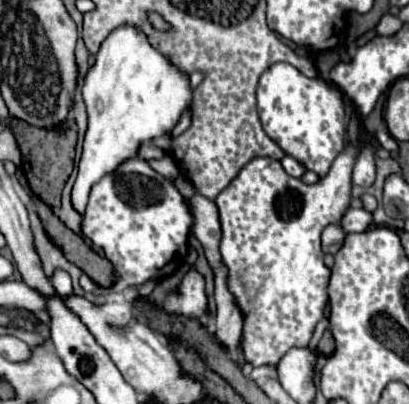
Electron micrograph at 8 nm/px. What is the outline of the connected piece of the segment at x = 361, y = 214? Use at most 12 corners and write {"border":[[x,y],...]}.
{"border":[[347,209],[339,225],[347,233],[369,229],[371,213]]}

